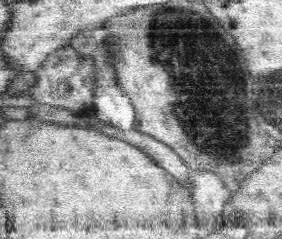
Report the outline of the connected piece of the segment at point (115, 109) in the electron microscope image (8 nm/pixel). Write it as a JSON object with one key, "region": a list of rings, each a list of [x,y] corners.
{"region":[[[101,50],[96,52],[97,67],[101,69],[99,88],[95,91],[95,107],[93,113],[104,123],[130,131],[135,129],[136,110],[128,96],[116,86],[116,80],[110,67],[106,65],[106,56]]]}

